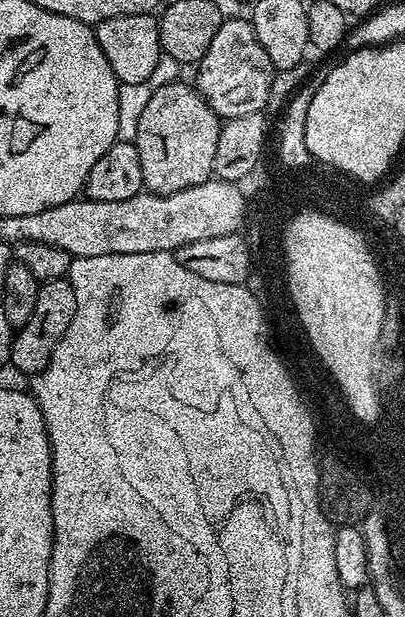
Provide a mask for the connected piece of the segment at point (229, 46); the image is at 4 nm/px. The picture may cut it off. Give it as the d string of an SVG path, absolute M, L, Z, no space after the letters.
M245 16L223 20L220 31L208 47L208 51L197 62L198 94L212 107L219 119L258 115L266 109L268 95L272 91L272 79L276 72L274 64L268 59L268 51L260 47L256 39L254 24Z

